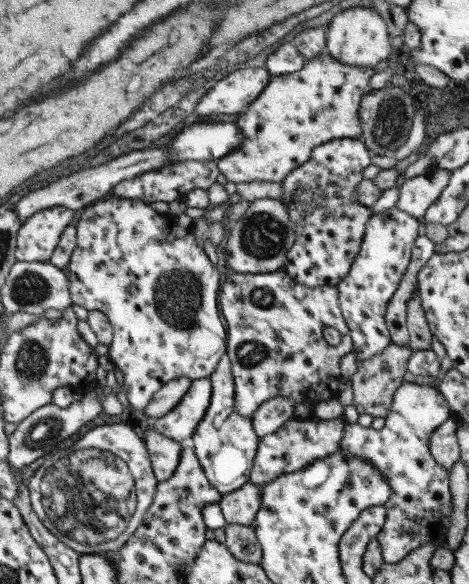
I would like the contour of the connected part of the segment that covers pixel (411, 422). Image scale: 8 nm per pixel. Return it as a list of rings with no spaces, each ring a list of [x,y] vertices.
[[[403,381],[393,393],[390,407],[384,417],[384,425],[379,430],[370,427],[360,427],[355,423],[346,423],[340,438],[340,450],[348,451],[362,461],[367,461],[387,481],[391,490],[388,499],[383,503],[385,520],[380,531],[375,535],[381,558],[384,563],[396,563],[405,555],[421,545],[433,544],[442,547],[444,535],[448,529],[448,519],[451,514],[451,493],[448,490],[448,472],[437,464],[428,450],[428,440],[432,430],[436,429],[444,420],[453,418],[442,395],[433,386],[423,386],[410,381]]]

